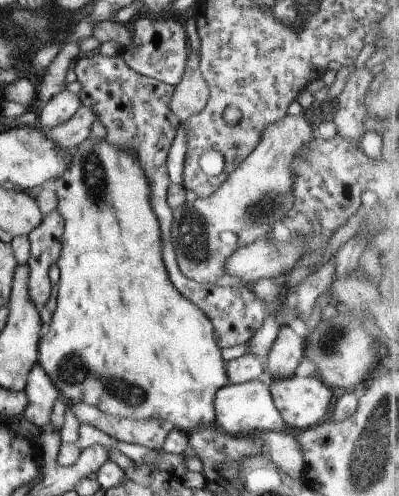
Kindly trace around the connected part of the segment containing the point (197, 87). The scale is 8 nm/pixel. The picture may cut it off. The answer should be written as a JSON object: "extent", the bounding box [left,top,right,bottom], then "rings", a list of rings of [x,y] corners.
{"extent":[169,48,208,122],"rings":[[[189,48],[183,75],[174,85],[169,107],[180,122],[199,113],[208,100],[208,87],[201,77],[198,57],[199,55],[194,55]]]}

